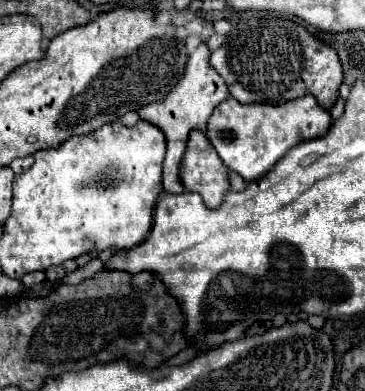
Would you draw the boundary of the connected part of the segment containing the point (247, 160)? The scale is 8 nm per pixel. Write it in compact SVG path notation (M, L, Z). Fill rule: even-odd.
M312 95L286 101L282 105L262 103L238 103L234 97L224 99L208 119L206 137L214 145L222 163L244 177L244 181L266 175L284 153L300 141L322 137L328 131L332 117L322 109Z

